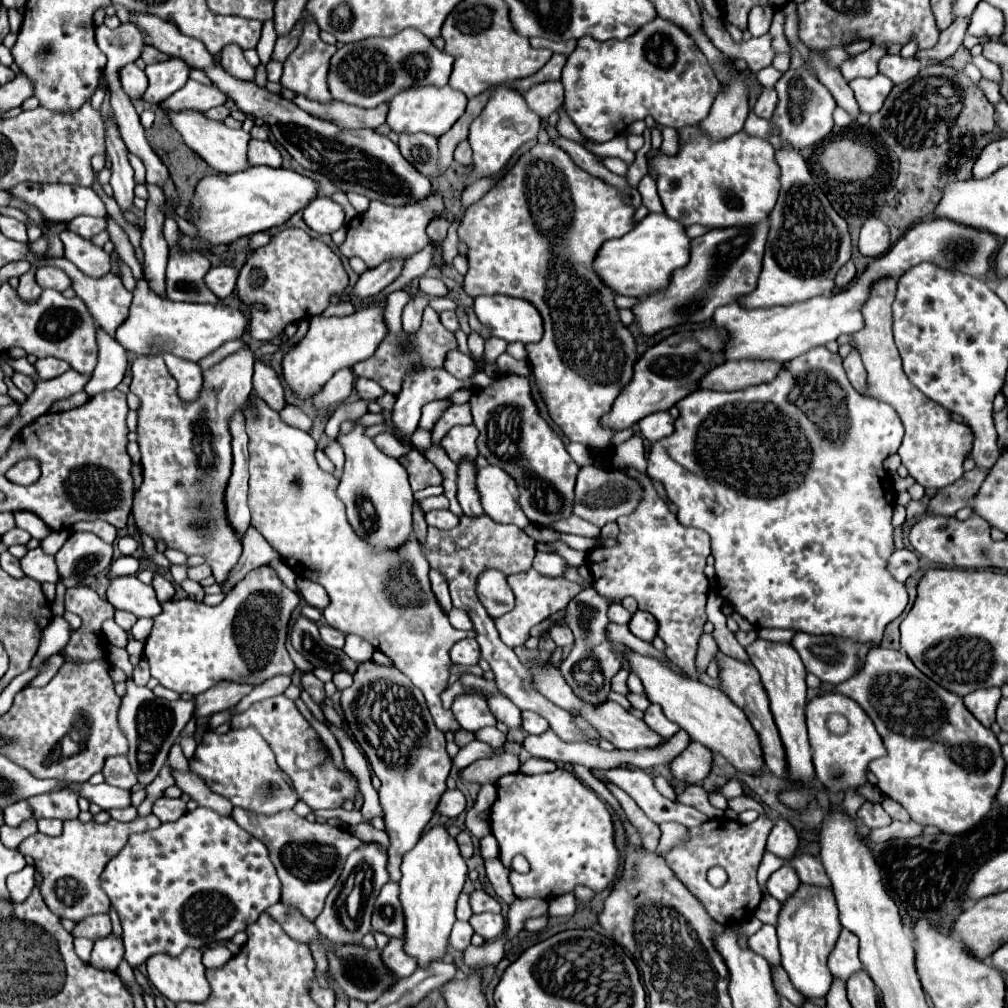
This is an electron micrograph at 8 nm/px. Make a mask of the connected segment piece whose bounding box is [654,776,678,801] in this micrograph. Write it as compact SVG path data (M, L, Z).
M656 777L654 779L654 784L658 791L660 791L660 793L662 793L665 797L669 798L672 801L678 801L676 792L664 777Z

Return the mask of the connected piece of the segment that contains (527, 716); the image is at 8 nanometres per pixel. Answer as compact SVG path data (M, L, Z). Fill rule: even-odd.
M522 711L522 729L530 735L538 735L538 733L544 733L548 729L548 721L536 713Z

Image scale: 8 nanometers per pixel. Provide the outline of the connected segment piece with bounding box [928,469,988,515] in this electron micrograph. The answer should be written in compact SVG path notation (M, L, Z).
M972 469L966 471L962 475L962 479L958 479L956 483L940 489L932 499L928 509L936 511L940 515L954 515L958 509L966 507L972 503L974 495L978 493L982 481L986 479L986 471L984 469Z

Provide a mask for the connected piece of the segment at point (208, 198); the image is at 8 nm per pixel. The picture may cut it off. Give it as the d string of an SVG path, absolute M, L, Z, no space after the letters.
M248 167L246 171L232 173L232 175L212 175L204 177L198 187L196 195L192 199L190 215L194 219L194 225L200 233L200 239L190 239L182 233L182 247L186 251L192 249L204 249L208 251L210 245L222 245L236 241L238 237L254 235L258 231L266 231L270 227L284 225L294 213L304 209L316 195L318 195L318 181L300 175L292 169L284 167Z

